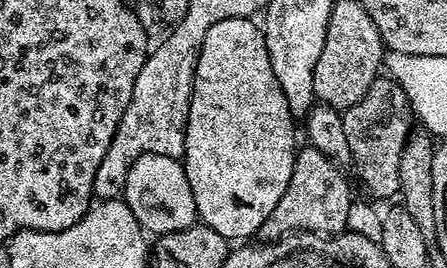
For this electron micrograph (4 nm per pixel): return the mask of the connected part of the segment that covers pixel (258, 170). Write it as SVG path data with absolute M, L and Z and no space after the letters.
M251 18L218 21L206 35L192 86L182 160L199 222L229 241L248 241L259 232L282 201L298 154L292 110L274 77L263 30L252 23Z

